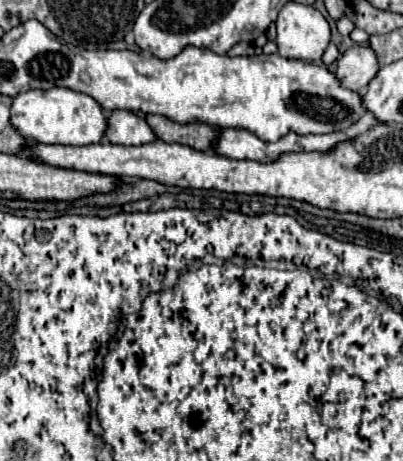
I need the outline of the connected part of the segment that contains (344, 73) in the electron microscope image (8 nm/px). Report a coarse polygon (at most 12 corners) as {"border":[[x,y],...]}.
{"border":[[370,45],[350,47],[338,59],[342,87],[362,93],[380,69]]}

